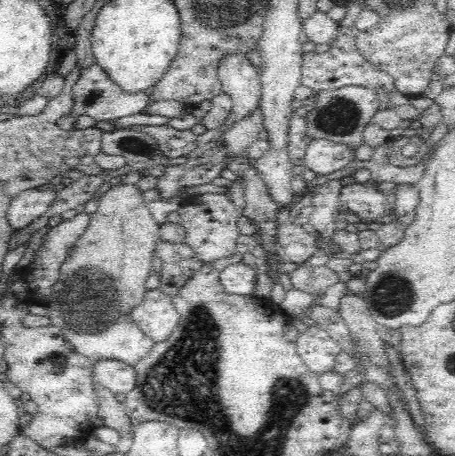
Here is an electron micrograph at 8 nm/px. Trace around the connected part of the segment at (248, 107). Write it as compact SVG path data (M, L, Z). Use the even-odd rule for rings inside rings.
M227 57L219 67L224 91L232 99L232 111L222 126L223 133L255 114L261 100L260 76L246 57Z

